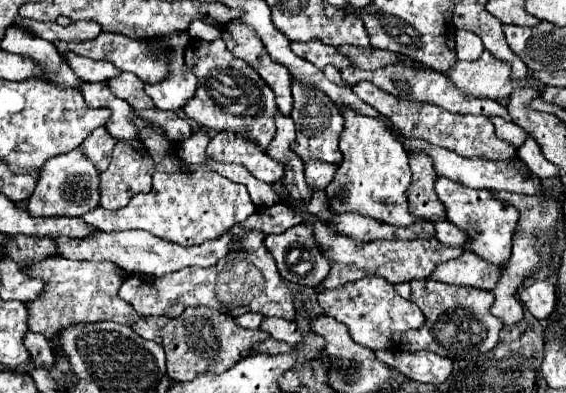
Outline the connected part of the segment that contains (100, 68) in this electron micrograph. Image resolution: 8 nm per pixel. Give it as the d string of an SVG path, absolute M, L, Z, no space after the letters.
M75 53L65 55L65 61L77 73L77 77L87 83L105 83L105 81L121 75L121 71L109 61L93 61L93 59L77 57Z

